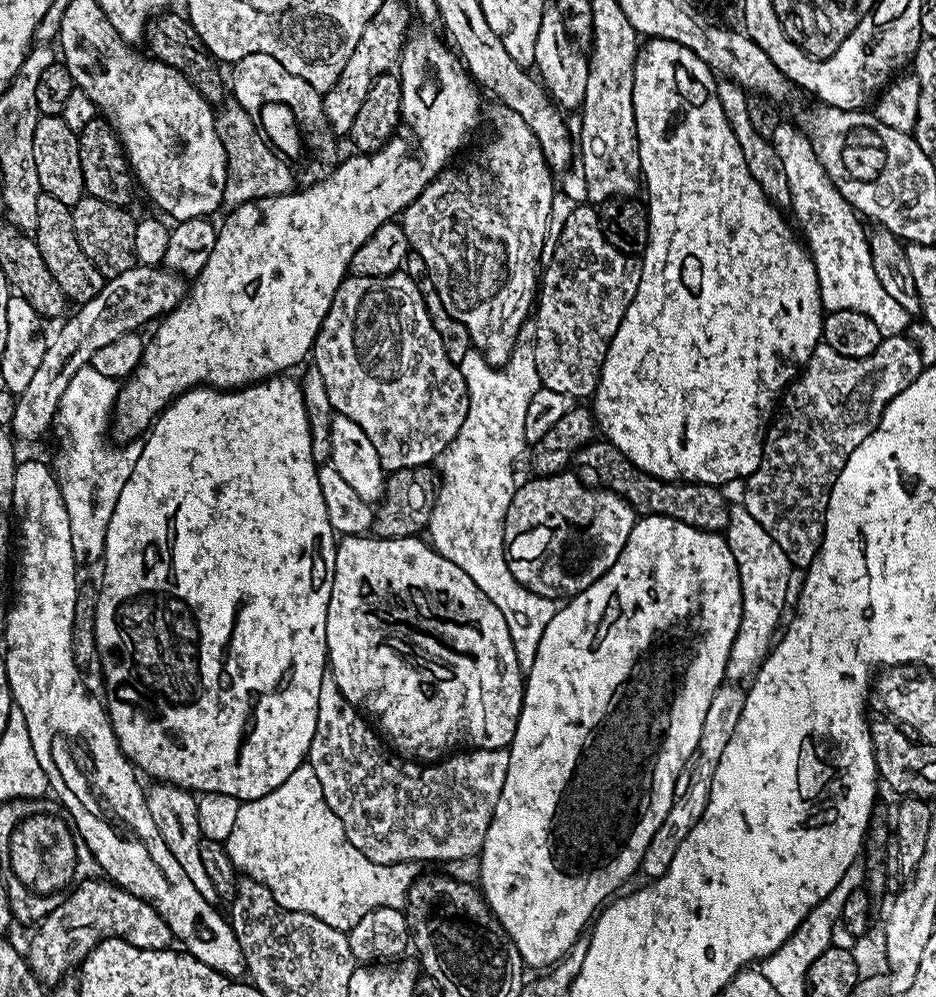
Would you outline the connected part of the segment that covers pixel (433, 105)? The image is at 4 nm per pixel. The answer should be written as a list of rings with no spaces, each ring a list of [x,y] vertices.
[[[432,30],[424,31],[428,32],[413,31],[405,40],[398,65],[398,75],[402,86],[402,106],[400,107],[402,124],[405,129],[408,127],[412,131],[412,140],[416,144],[411,144],[403,134],[397,134],[376,152],[352,154],[349,160],[342,161],[333,170],[332,176],[318,181],[317,184],[310,185],[309,188],[302,189],[303,187],[301,187],[299,190],[293,190],[281,196],[267,196],[261,200],[245,199],[245,204],[238,205],[225,218],[224,225],[221,223],[216,229],[214,250],[210,250],[210,258],[206,258],[206,266],[191,281],[184,301],[155,325],[155,328],[157,327],[156,333],[153,334],[152,341],[149,339],[145,343],[142,362],[137,365],[135,372],[123,381],[120,396],[116,399],[114,409],[114,428],[115,431],[117,428],[124,435],[124,438],[136,438],[136,435],[139,437],[141,434],[147,433],[148,429],[152,427],[152,421],[163,412],[165,406],[172,403],[180,393],[187,392],[190,388],[201,386],[221,390],[244,388],[248,384],[259,384],[261,380],[271,380],[279,377],[281,374],[292,370],[288,368],[294,367],[295,364],[301,363],[300,365],[303,365],[309,359],[312,343],[316,340],[318,330],[334,302],[334,296],[338,294],[340,284],[345,276],[349,275],[348,264],[362,246],[362,242],[366,242],[366,238],[370,238],[370,234],[374,234],[374,230],[378,230],[378,226],[395,221],[404,209],[409,208],[418,198],[418,194],[422,194],[424,187],[453,163],[452,152],[458,151],[467,142],[468,135],[480,124],[481,89],[475,79],[469,76],[464,61],[443,39],[440,41],[432,33]]]

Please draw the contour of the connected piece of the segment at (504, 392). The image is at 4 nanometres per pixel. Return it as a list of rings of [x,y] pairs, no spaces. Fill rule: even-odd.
[[[526,342],[517,343],[516,348],[512,352],[512,357],[504,364],[499,366],[491,364],[485,356],[475,350],[468,352],[466,358],[462,358],[459,364],[460,373],[468,387],[468,409],[466,410],[466,422],[462,422],[462,430],[458,430],[458,434],[454,438],[454,442],[450,442],[450,446],[446,446],[446,450],[438,457],[438,484],[436,490],[436,501],[434,502],[434,510],[430,514],[430,522],[426,529],[427,539],[438,554],[442,554],[442,558],[450,558],[450,562],[454,562],[454,566],[458,566],[458,570],[466,570],[466,574],[470,574],[470,578],[474,578],[474,586],[478,586],[482,590],[482,594],[486,594],[486,598],[490,598],[490,602],[494,602],[494,606],[498,606],[498,610],[502,610],[502,618],[506,618],[506,626],[510,630],[510,638],[514,642],[514,654],[518,654],[518,666],[521,670],[527,670],[530,666],[534,666],[534,654],[538,654],[538,642],[542,642],[542,634],[546,630],[546,626],[550,622],[550,618],[554,618],[558,604],[557,601],[539,596],[531,592],[526,586],[522,586],[514,578],[514,574],[510,574],[510,566],[508,565],[508,553],[504,543],[504,519],[510,510],[510,502],[514,498],[518,487],[518,479],[512,473],[512,467],[516,464],[516,459],[520,455],[525,455],[526,441],[526,409],[530,407],[530,398],[534,398],[534,394],[538,394],[538,390],[542,387],[538,378],[538,370],[536,363],[532,357],[532,344]]]

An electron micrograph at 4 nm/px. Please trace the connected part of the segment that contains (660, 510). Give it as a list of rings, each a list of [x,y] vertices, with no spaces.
[[[603,438],[593,440],[592,443],[587,444],[581,452],[576,453],[574,464],[578,469],[580,479],[583,480],[585,484],[609,488],[611,492],[622,497],[640,516],[654,515],[674,518],[678,522],[686,522],[686,526],[694,526],[695,528],[706,530],[707,532],[723,533],[725,529],[727,529],[730,504],[729,501],[724,501],[724,496],[720,493],[723,491],[721,491],[717,485],[665,482],[658,478],[654,478],[650,474],[638,470],[638,466],[634,466],[630,462],[630,458],[626,458],[626,454],[622,454],[622,450],[618,450],[614,445],[608,443],[608,441]]]

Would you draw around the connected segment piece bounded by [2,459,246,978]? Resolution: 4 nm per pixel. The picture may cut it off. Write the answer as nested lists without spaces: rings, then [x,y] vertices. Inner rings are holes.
[[[21,459],[14,474],[12,510],[18,540],[20,536],[20,577],[17,580],[15,577],[16,596],[14,592],[8,617],[2,622],[2,662],[6,666],[12,703],[15,711],[26,718],[30,746],[34,746],[34,758],[38,758],[38,766],[42,766],[46,774],[48,787],[53,793],[56,791],[57,798],[72,815],[70,820],[75,835],[85,840],[107,879],[142,898],[147,904],[153,904],[160,911],[160,917],[170,926],[173,937],[184,943],[181,944],[183,951],[189,956],[198,958],[198,962],[206,962],[206,966],[218,970],[223,976],[243,977],[246,967],[242,946],[234,934],[229,917],[225,913],[223,916],[213,901],[198,894],[194,882],[190,882],[188,875],[182,871],[178,858],[170,854],[170,846],[162,842],[162,834],[158,834],[158,822],[154,822],[148,809],[145,785],[140,785],[141,777],[136,765],[125,758],[118,746],[105,701],[99,695],[91,696],[87,686],[80,681],[82,669],[74,662],[70,646],[70,626],[74,626],[74,602],[78,591],[78,565],[74,546],[70,546],[70,514],[66,514],[66,502],[62,502],[55,471],[51,467],[48,469],[40,460]]]

